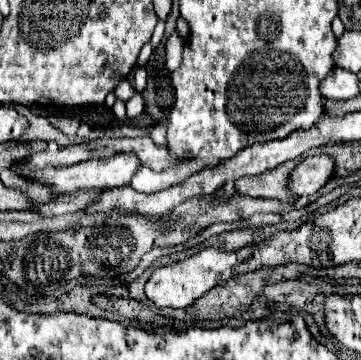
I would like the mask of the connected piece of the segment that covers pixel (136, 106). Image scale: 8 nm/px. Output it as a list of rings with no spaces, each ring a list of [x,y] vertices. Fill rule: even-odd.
[[[135,94],[135,96],[127,102],[127,116],[129,116],[129,118],[135,118],[135,116],[139,116],[139,114],[143,112],[143,108],[145,108],[143,96],[141,96],[141,94]]]

